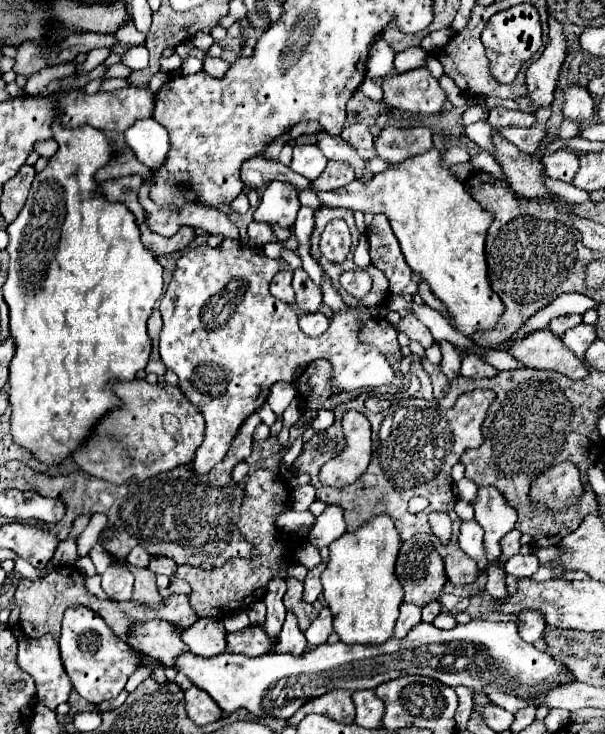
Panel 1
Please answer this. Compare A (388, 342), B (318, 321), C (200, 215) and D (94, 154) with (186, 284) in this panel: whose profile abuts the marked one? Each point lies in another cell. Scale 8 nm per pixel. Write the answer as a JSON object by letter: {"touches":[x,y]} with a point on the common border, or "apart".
{"A":{"touches":[376,347]},"B":{"touches":[306,333]},"C":{"touches":[232,239]},"D":{"touches":[162,295]}}

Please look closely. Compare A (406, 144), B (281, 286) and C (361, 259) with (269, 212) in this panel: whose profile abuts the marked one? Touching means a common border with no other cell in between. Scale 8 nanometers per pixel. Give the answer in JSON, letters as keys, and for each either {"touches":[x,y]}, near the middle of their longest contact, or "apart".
{"A":"apart","B":"apart","C":"apart"}

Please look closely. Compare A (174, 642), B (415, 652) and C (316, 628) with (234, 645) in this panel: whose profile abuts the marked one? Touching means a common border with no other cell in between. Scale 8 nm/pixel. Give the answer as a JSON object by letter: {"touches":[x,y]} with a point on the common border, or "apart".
{"A":"apart","B":{"touches":[248,655]},"C":"apart"}

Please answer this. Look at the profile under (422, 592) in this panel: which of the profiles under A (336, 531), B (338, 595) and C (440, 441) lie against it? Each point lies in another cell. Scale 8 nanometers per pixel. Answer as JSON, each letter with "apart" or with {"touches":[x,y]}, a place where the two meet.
{"A":"apart","B":{"touches":[395,573]},"C":{"touches":[443,562]}}

